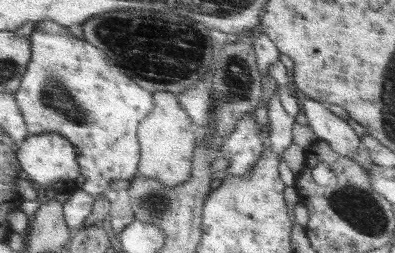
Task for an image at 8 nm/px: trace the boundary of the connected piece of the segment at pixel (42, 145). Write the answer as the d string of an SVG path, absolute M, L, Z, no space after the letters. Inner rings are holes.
M39 133L28 135L19 146L19 165L27 174L28 180L39 187L65 187L69 181L79 177L78 155L75 153L75 145L59 133Z

